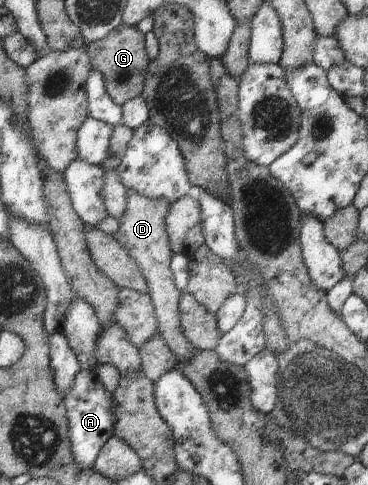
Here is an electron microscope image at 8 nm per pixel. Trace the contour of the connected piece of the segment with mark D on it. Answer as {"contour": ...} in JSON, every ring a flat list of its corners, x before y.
{"contour":[[128,191,126,210,119,220,119,231,113,237,128,253,128,256,136,261,143,278,146,279,146,293,150,295,155,310,159,335,175,354,178,363,186,363,193,356,196,348,190,344,181,329,179,296,182,292,173,281,170,263,174,252,171,249,169,236,166,232,165,218,169,206,168,201,155,201,140,193]]}

